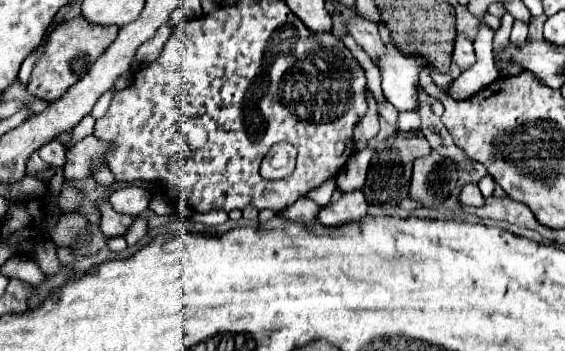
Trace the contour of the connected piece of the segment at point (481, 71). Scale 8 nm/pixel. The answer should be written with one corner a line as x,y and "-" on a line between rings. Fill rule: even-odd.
481,23
479,35
475,39
475,55
477,63
469,69
463,71
455,81
453,81
453,99
469,99
471,95
479,93
483,87
491,85
495,79
499,79
497,69
493,67
493,55
491,55
491,45
493,41
493,29
489,29
485,23

